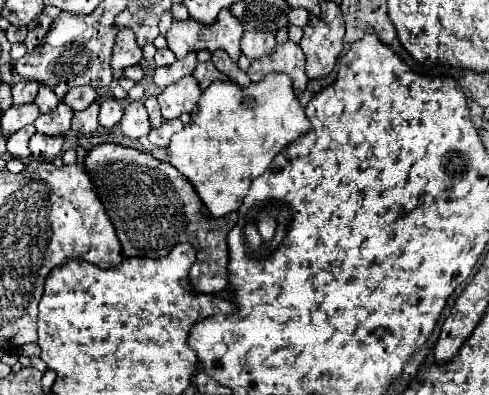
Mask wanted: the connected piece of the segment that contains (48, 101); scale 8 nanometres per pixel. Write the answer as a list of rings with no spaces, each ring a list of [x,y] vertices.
[[[41,85],[39,93],[35,97],[35,103],[39,105],[41,113],[51,113],[55,109],[55,105],[59,103],[59,97],[55,97],[55,93],[47,85]]]

